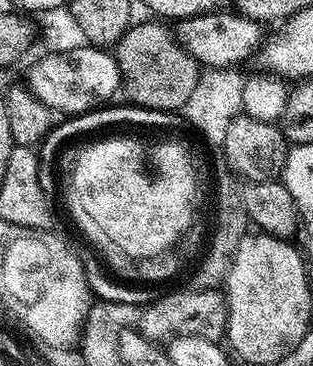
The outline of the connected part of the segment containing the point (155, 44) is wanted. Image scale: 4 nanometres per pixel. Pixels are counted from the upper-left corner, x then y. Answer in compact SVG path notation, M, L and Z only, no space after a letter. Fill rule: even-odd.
M134 22L121 35L115 45L115 62L119 76L119 87L125 91L124 102L146 111L180 112L184 103L195 90L199 64L181 48L181 44L157 23Z

